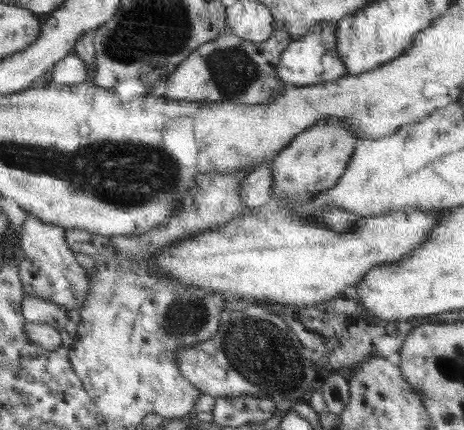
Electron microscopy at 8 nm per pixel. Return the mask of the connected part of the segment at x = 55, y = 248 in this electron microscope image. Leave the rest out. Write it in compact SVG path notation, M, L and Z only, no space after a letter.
M26 212L22 225L20 245L19 275L25 297L38 297L48 303L63 306L67 310L77 309L88 296L89 279L87 272L75 260L66 243L66 230L62 226L42 222L38 217Z

